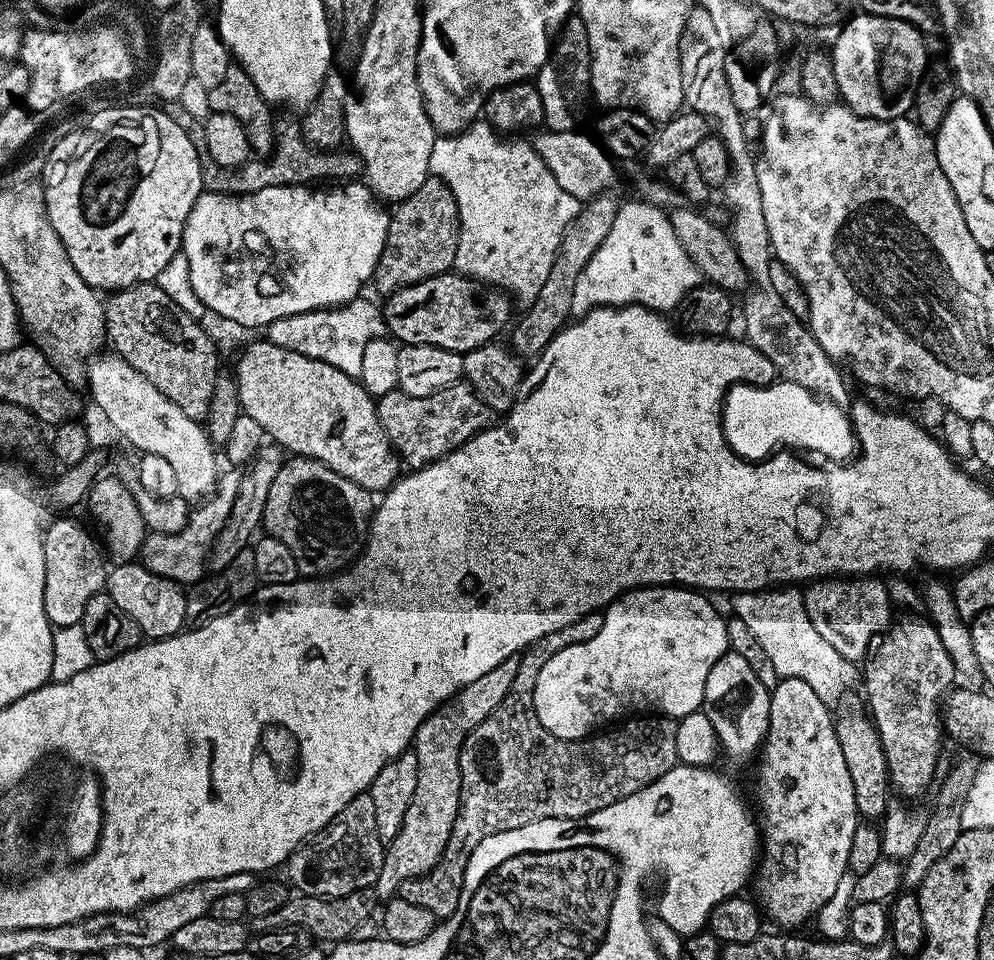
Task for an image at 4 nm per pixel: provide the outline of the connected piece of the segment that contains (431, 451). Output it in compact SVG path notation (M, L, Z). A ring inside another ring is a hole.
M467 382L451 384L434 394L426 394L426 398L414 398L410 394L397 390L379 397L376 400L376 409L378 422L386 438L395 448L396 455L412 470L425 468L433 460L440 460L446 454L453 452L455 448L461 448L467 440L473 440L479 432L485 432L494 423L492 407Z

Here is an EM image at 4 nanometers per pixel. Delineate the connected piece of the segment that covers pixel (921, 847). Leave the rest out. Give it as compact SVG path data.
M975 755L964 756L948 773L944 776L944 781L940 785L937 783L936 797L932 800L932 809L924 816L922 834L918 838L918 846L908 855L907 860L902 864L902 884L905 889L919 889L921 882L926 878L926 874L958 842L958 838L966 830L962 826L962 806L966 806L966 794L970 794L970 786L974 786L974 774L978 767L978 760Z

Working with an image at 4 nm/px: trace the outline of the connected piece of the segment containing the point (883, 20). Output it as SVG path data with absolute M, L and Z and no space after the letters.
M856 14L856 17L836 36L836 45L830 48L839 99L848 105L851 112L871 120L899 120L913 111L916 87L924 77L924 69L930 63L925 37L919 28L905 20L895 20L889 16Z

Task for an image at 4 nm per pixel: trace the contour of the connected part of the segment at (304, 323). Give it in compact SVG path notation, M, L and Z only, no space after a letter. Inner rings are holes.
M357 298L335 308L319 308L313 312L278 318L267 325L266 338L271 344L306 354L306 358L318 358L318 362L326 362L342 370L342 374L359 377L366 344L381 339L386 332L383 311L364 299Z

